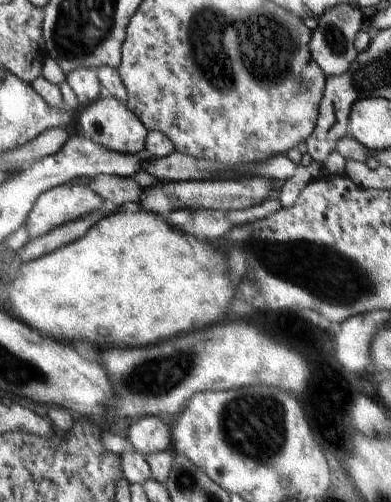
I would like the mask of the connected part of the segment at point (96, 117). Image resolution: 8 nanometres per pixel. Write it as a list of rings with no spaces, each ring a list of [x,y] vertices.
[[[97,98],[89,104],[77,117],[83,137],[106,147],[109,151],[122,154],[134,154],[146,149],[148,129],[139,121],[139,118],[127,107],[127,104],[117,98]]]

